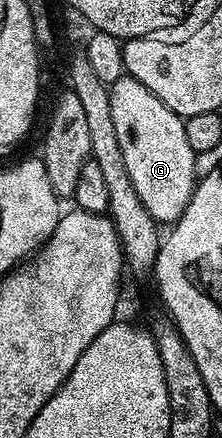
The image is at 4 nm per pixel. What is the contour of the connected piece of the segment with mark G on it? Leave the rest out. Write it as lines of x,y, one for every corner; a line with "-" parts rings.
121,76
109,89
112,123
116,125
116,138
124,153
124,166
128,166
128,178
132,178
132,186
136,186
136,194
150,217
159,225
173,225
184,214
196,183
196,153
184,135
186,121
164,106
144,82
136,82
136,78

